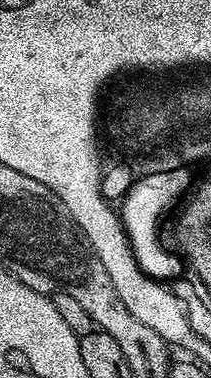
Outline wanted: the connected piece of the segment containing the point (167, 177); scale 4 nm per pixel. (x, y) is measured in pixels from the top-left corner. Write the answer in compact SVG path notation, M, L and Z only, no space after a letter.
M161 170L156 175L136 178L132 187L119 207L119 216L123 220L123 227L127 230L127 238L134 251L135 264L143 273L155 281L171 281L177 271L173 257L164 250L159 236L162 219L171 202L171 172Z

